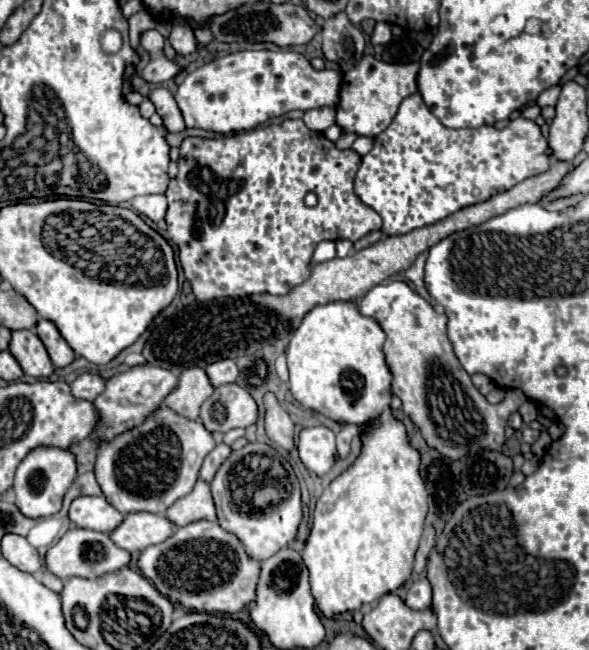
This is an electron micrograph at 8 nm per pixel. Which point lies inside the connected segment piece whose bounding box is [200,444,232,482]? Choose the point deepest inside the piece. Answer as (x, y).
(222, 451)

